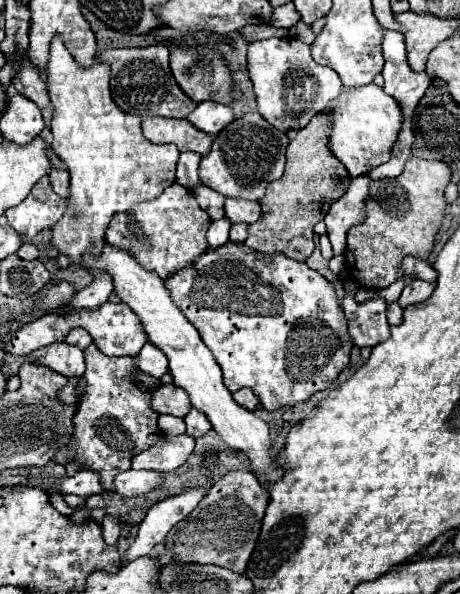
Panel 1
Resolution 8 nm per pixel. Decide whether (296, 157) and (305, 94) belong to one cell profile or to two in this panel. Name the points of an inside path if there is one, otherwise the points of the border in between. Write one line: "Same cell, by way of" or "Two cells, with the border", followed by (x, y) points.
Two cells, with the border (299, 131), (305, 128), (305, 126), (308, 126), (309, 122), (317, 114), (324, 113), (327, 111)

